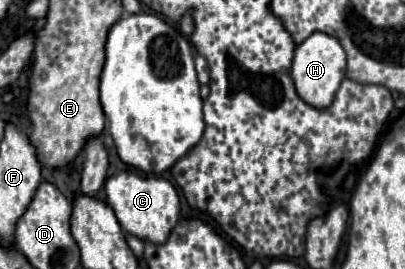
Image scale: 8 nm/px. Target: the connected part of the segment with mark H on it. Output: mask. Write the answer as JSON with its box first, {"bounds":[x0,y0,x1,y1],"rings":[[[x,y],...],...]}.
{"bounds":[291,33,347,109],"rings":[[[313,33],[295,49],[291,75],[297,87],[297,95],[315,109],[327,109],[333,103],[333,97],[345,77],[345,67],[347,63],[345,63],[345,51],[341,43],[335,37],[329,37],[325,33]]]}

